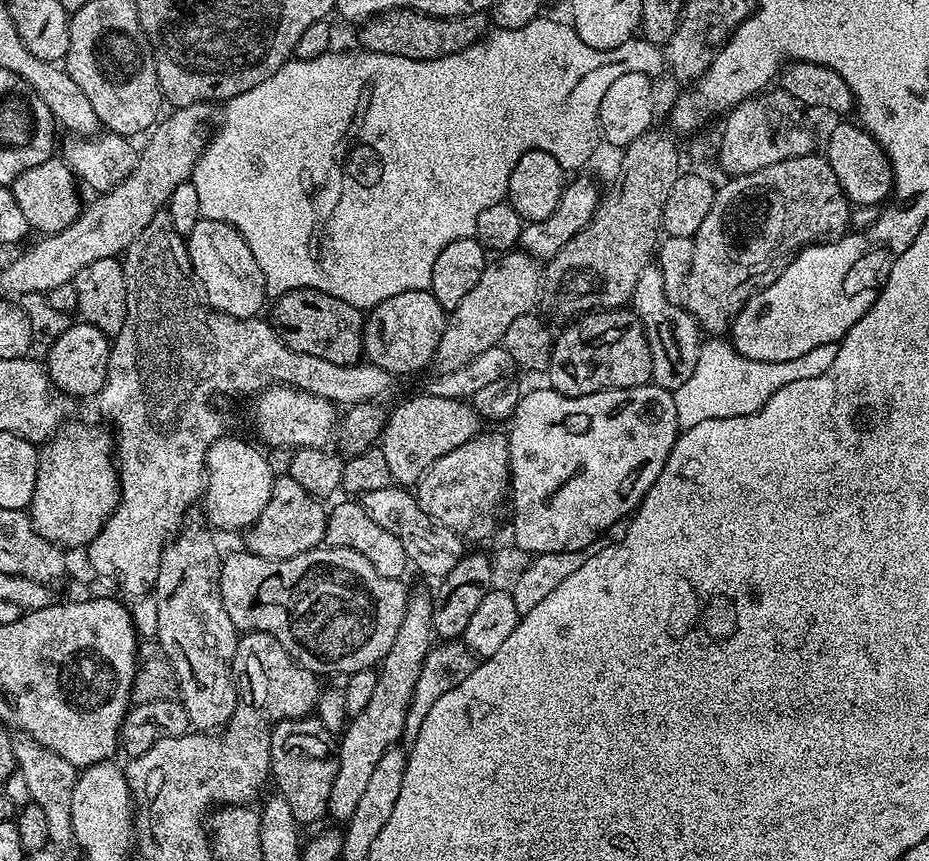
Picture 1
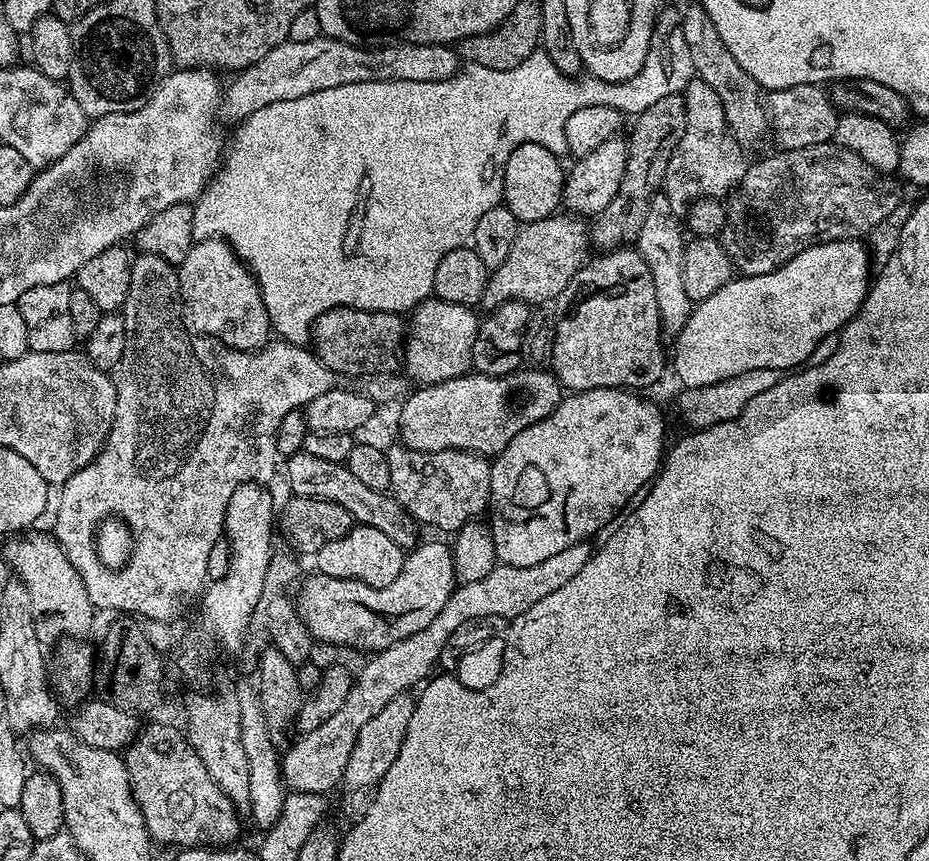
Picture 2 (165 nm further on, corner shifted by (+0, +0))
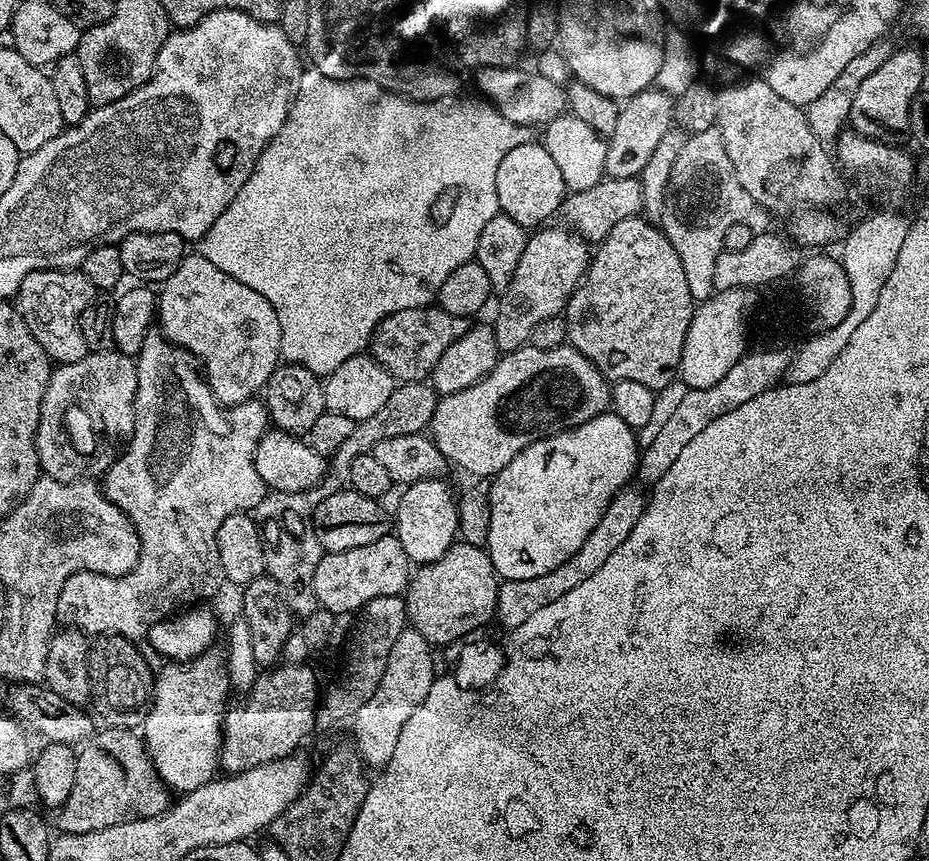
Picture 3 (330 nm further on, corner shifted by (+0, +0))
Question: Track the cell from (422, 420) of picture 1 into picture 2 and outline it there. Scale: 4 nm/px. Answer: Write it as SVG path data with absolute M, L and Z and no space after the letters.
M521 370L505 376L483 376L481 372L473 371L446 382L417 387L417 392L399 405L399 443L423 452L453 448L495 458L510 446L516 435L526 430L526 426L542 422L542 418L551 414L562 399L562 385L551 371L528 371L532 372Z

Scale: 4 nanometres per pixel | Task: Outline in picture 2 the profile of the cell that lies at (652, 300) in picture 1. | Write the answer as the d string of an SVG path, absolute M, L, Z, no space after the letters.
M664 191L656 193L654 198L650 198L650 210L646 210L646 219L642 221L642 230L638 230L634 241L637 252L642 254L646 266L650 268L650 274L654 280L654 298L658 298L658 314L660 315L660 330L665 337L675 338L686 326L694 307L692 301L686 294L686 288L682 286L682 258L684 257L684 245L686 243L686 228L682 223L681 213L674 210L670 198Z

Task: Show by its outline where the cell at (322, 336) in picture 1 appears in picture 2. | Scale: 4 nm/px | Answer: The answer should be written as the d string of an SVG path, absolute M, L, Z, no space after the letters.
M357 308L326 310L312 323L310 348L315 359L320 360L337 377L395 373L402 364L402 349L406 327L403 315L395 312L371 312Z

